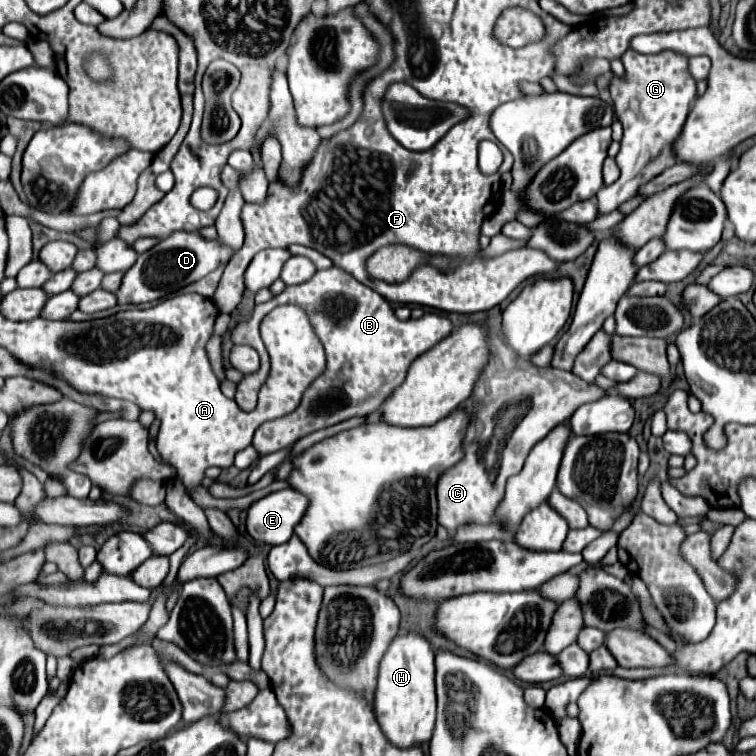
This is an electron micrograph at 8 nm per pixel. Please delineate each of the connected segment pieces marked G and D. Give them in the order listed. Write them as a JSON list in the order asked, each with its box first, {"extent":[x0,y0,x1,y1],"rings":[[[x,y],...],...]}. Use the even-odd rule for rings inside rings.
[{"extent":[597,50,697,214],"rings":[[[627,50],[621,60],[625,74],[621,78],[613,76],[609,86],[615,114],[623,124],[621,150],[615,158],[621,168],[621,176],[617,182],[603,186],[601,192],[597,192],[597,206],[601,214],[613,212],[619,204],[633,198],[641,184],[647,184],[651,178],[675,164],[673,142],[685,124],[693,98],[697,96],[697,82],[689,74],[689,60],[679,52],[663,50],[659,54],[643,56]]]},{"extent":[115,232,233,304],"rings":[[[175,232],[165,240],[159,240],[151,250],[139,254],[137,262],[123,274],[121,286],[115,292],[117,304],[143,304],[163,298],[191,282],[201,280],[213,272],[221,262],[227,262],[233,252],[221,246],[219,240],[205,240],[197,232]]]}]

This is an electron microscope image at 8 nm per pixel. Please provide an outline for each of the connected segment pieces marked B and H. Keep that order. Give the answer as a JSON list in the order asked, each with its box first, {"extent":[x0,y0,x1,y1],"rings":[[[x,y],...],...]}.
[{"extent":[231,266,451,456],"rings":[[[333,266],[329,270],[319,270],[309,282],[299,286],[287,286],[279,296],[265,304],[255,304],[251,318],[245,318],[235,324],[231,330],[233,344],[247,344],[253,346],[261,356],[261,366],[257,372],[243,376],[237,386],[235,402],[241,410],[251,412],[257,406],[257,392],[263,386],[269,374],[269,356],[265,346],[261,344],[259,324],[261,320],[277,306],[293,304],[307,312],[309,322],[325,348],[327,366],[319,378],[315,378],[309,388],[303,392],[299,406],[275,420],[263,422],[253,436],[253,446],[259,450],[261,456],[271,454],[275,450],[287,448],[295,444],[299,438],[343,422],[353,416],[365,416],[375,412],[383,400],[403,384],[409,364],[433,344],[443,340],[451,334],[451,322],[437,312],[423,314],[419,320],[397,320],[389,302],[375,294],[369,286],[357,282],[345,270]]]},{"extent":[375,634,435,748],"rings":[[[399,634],[379,666],[375,716],[385,738],[397,748],[419,746],[431,740],[435,726],[435,662],[433,650],[419,634]]]}]

